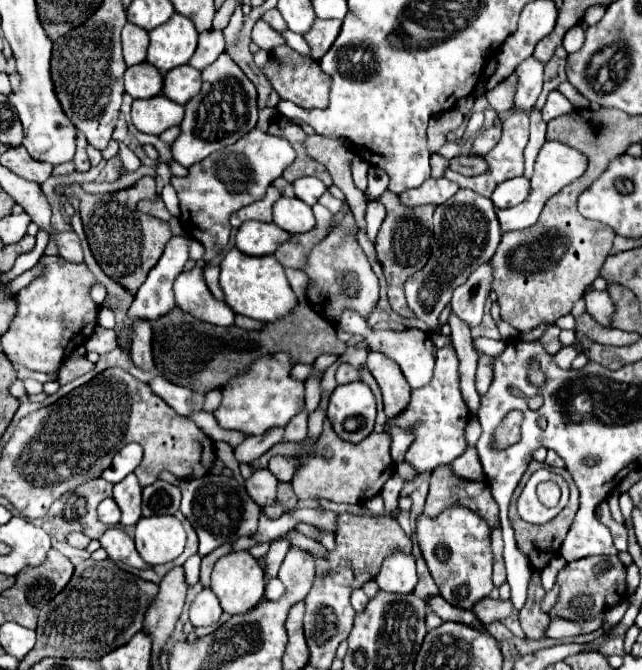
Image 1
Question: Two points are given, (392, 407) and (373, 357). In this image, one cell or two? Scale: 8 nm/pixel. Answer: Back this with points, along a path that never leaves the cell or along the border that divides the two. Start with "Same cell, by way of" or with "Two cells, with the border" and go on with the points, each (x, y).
Same cell, by way of (386, 382)

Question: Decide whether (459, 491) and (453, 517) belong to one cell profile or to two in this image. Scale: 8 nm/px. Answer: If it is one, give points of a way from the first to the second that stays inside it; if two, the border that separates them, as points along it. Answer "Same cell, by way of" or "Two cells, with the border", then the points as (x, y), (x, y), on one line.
Two cells, with the border (434, 517), (440, 515), (440, 512), (445, 511), (445, 509), (452, 507), (454, 504), (469, 508), (475, 513)

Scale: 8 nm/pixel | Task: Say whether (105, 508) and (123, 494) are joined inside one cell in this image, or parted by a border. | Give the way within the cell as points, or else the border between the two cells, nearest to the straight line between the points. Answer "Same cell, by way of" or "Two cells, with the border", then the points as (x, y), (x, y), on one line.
Two cells, with the border (113, 497), (114, 502), (118, 504), (118, 508), (120, 508), (121, 510), (120, 525)

